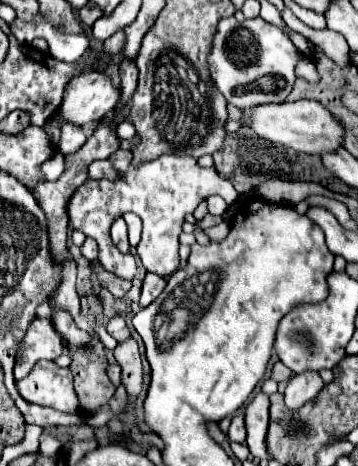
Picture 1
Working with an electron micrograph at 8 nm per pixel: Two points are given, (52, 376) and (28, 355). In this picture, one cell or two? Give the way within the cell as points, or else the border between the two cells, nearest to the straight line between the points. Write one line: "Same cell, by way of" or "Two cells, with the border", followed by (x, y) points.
Two cells, with the border (16, 381), (25, 378), (25, 376), (29, 374), (29, 372), (33, 369), (33, 366), (35, 366), (37, 362), (43, 360), (54, 361)

